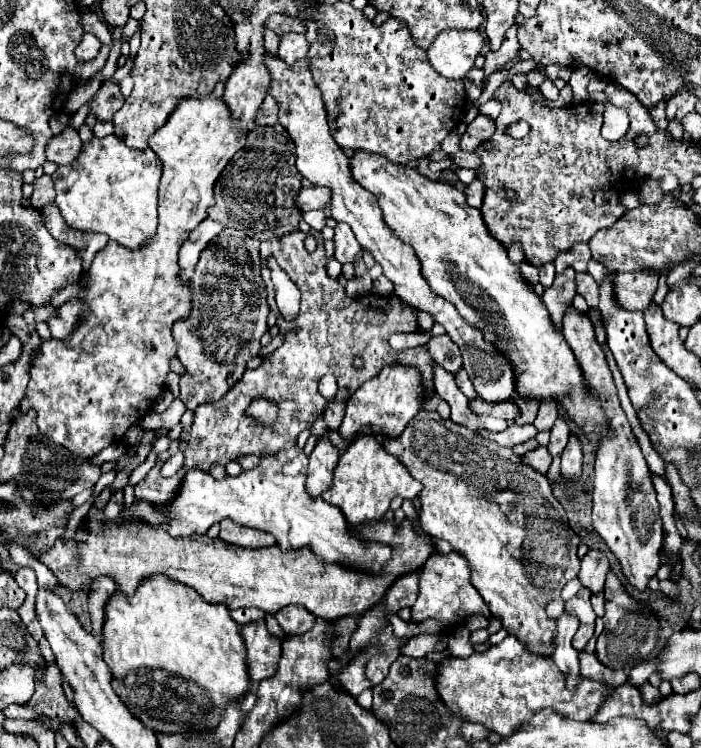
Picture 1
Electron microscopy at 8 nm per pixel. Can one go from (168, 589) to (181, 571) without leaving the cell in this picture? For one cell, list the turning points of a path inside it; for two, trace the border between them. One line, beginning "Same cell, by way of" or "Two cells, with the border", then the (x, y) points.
Two cells, with the border (142, 582), (155, 574), (162, 574), (175, 579), (177, 582), (181, 582), (181, 584), (194, 588), (199, 594)

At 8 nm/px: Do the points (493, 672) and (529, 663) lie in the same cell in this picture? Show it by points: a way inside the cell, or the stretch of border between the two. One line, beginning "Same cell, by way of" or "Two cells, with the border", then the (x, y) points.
Same cell, by way of (514, 674)

